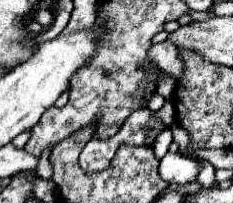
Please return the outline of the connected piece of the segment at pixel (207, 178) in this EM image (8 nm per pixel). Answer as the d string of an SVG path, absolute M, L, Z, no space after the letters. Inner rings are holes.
M202 160L202 170L196 174L196 182L200 182L200 184L206 184L206 186L216 182L216 178L214 178L214 166L212 166L210 162Z

